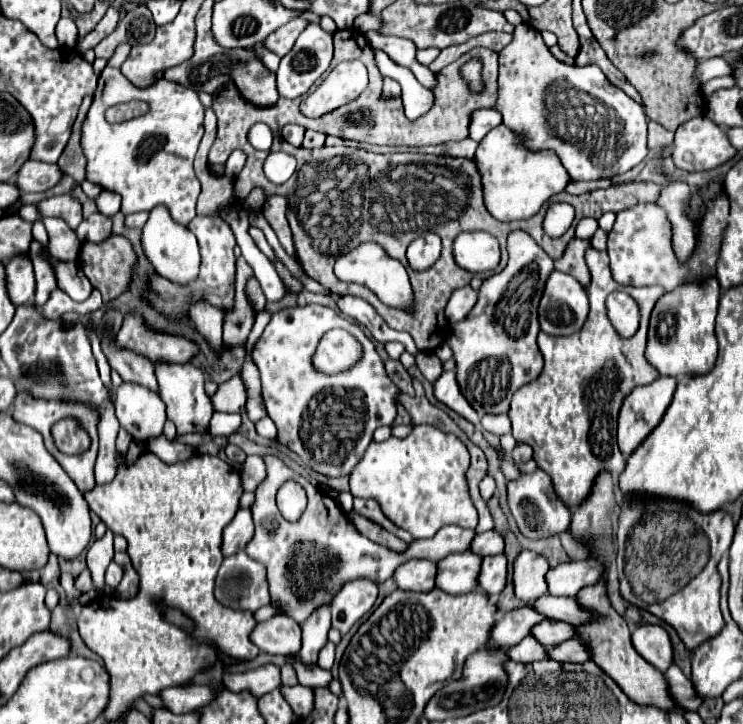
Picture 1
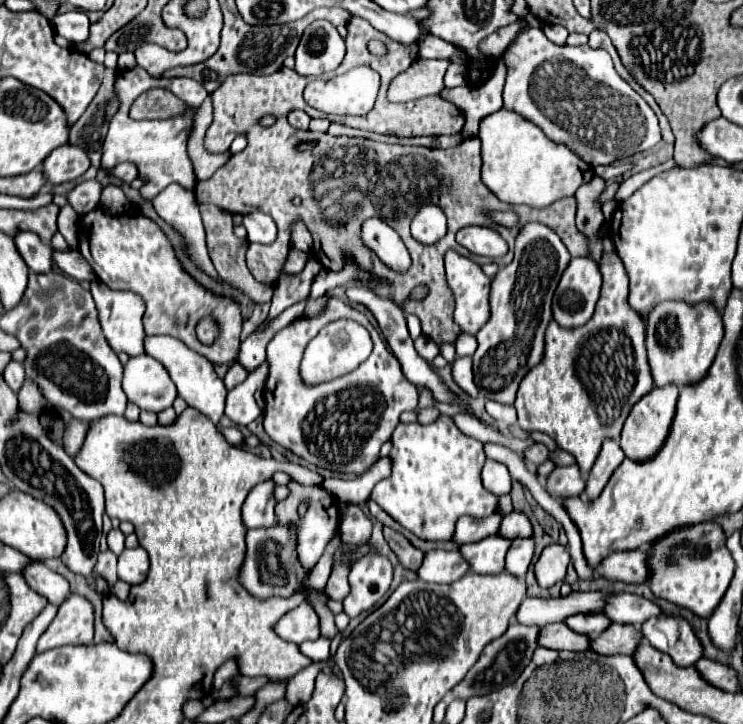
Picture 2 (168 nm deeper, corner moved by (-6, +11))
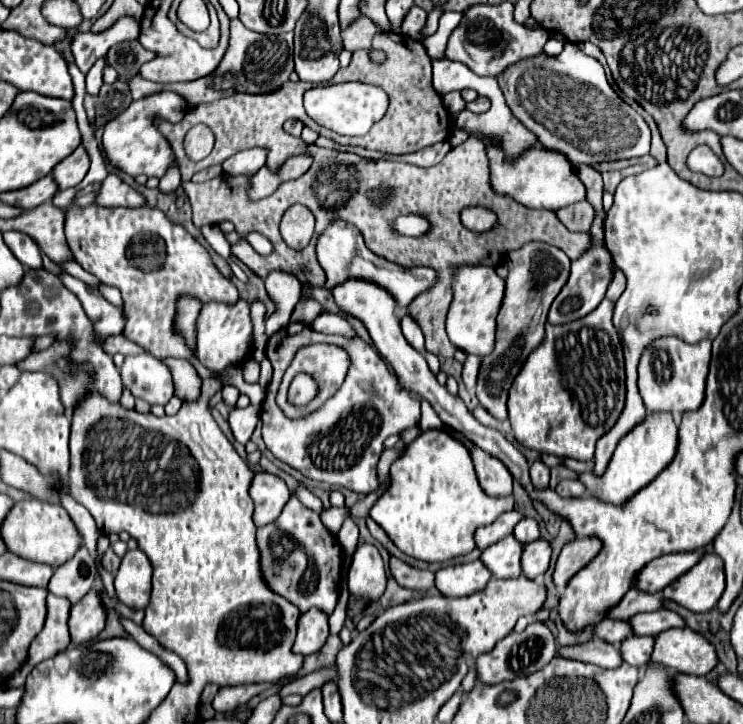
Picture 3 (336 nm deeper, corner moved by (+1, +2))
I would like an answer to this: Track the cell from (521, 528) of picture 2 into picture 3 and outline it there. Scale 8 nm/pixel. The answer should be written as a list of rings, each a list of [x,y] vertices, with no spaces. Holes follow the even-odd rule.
[[[530,517],[522,519],[516,525],[516,529],[514,529],[514,537],[518,541],[522,541],[522,543],[530,543],[530,541],[540,539],[540,525],[538,525],[538,521],[536,519],[530,519]]]

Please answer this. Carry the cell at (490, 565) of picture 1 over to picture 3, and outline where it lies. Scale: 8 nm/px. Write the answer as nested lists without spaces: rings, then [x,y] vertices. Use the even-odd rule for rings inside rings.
[[[546,539],[532,541],[524,547],[524,553],[522,553],[522,573],[528,579],[538,579],[548,571],[550,559],[552,559],[550,543]]]

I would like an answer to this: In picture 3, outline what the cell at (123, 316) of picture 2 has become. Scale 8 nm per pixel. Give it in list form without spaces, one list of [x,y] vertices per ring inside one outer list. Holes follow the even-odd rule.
[[[60,273],[58,275],[60,281],[64,281],[64,285],[80,299],[86,315],[94,321],[94,329],[96,333],[106,339],[110,335],[120,335],[124,329],[124,311],[114,307],[112,303],[108,303],[98,289],[82,283],[80,279],[74,279],[68,273]]]

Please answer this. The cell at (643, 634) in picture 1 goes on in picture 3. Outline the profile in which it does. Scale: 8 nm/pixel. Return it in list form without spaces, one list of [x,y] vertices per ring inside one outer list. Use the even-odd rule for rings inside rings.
[[[684,627],[668,629],[656,637],[652,661],[666,665],[674,673],[706,675],[718,665],[718,655],[706,637]]]

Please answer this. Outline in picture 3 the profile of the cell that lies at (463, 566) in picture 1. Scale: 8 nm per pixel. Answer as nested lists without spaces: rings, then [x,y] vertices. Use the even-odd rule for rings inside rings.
[[[510,535],[490,545],[482,553],[482,561],[492,571],[494,577],[500,577],[500,579],[520,577],[522,575],[522,569],[520,569],[522,551],[524,551],[524,543],[516,541],[516,537]]]

